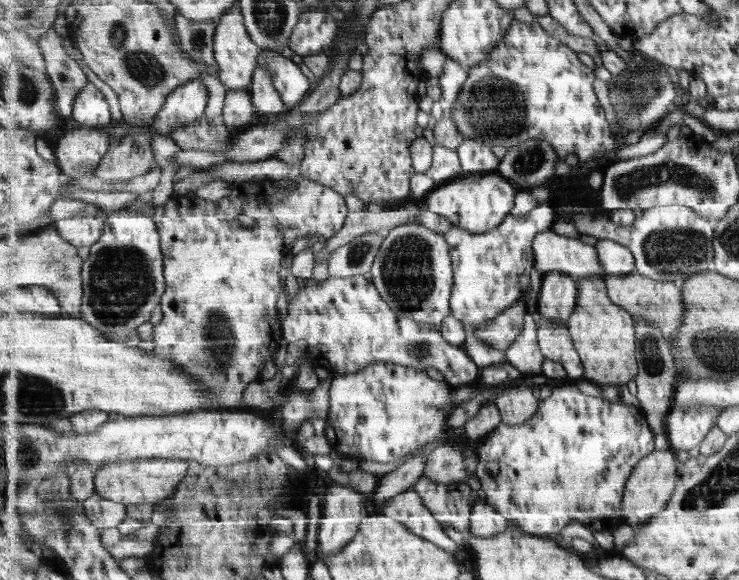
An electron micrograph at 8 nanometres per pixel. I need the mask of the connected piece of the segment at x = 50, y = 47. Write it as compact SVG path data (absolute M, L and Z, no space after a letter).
M52 28L41 39L36 56L54 86L61 118L72 117L75 100L89 83L87 76L64 49L61 36Z

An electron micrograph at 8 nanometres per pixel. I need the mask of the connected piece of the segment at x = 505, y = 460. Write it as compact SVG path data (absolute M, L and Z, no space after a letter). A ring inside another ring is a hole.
M563 385L541 400L539 410L526 423L508 425L502 422L493 432L477 439L479 456L474 474L489 504L512 526L529 535L557 535L573 521L591 531L613 531L625 524L622 506L626 484L638 462L655 451L653 436L641 407L586 396L577 385ZM487 462L497 462L499 472L487 472Z

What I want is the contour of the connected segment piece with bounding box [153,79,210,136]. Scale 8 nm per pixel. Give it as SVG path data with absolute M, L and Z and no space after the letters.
M193 79L177 88L155 116L153 125L156 134L169 136L175 128L206 117L209 99L209 88L200 79Z

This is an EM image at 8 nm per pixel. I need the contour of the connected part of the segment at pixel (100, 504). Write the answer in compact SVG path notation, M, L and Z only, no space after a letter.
M97 492L83 504L89 521L99 530L119 526L127 519L124 504L109 501Z

